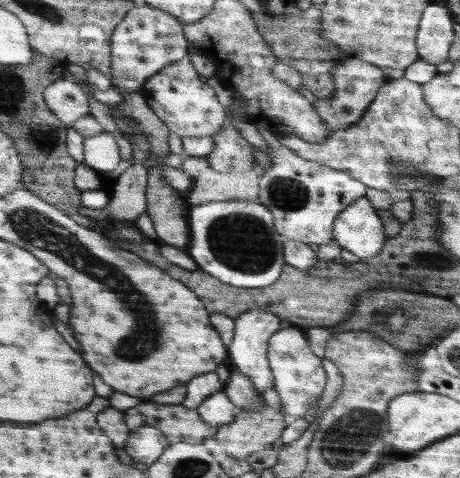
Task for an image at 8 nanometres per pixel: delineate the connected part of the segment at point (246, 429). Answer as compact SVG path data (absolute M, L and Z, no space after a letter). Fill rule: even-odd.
M265 404L260 412L239 410L230 426L217 429L215 439L229 457L247 460L253 452L271 447L287 426L282 404L275 408Z

